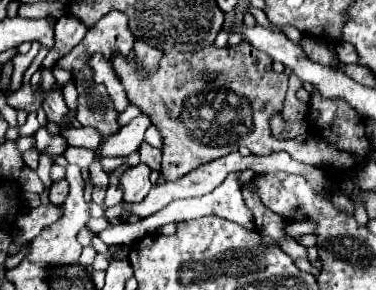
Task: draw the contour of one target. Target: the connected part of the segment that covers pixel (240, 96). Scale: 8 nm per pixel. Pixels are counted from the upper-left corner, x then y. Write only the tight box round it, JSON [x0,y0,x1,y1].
[114,43,352,181]

